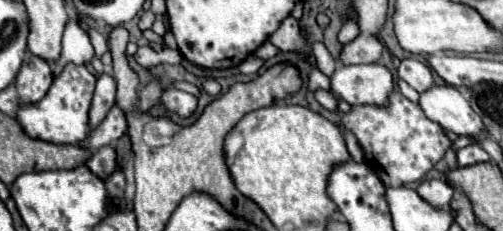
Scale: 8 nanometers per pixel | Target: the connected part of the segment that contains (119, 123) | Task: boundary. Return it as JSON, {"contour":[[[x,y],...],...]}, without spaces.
{"contour":[[[113,107],[113,109],[107,113],[105,121],[97,127],[97,131],[95,131],[93,135],[89,135],[89,137],[87,137],[83,143],[79,143],[79,145],[97,151],[97,149],[101,149],[101,147],[105,147],[105,145],[113,145],[113,143],[115,143],[117,139],[121,139],[125,133],[127,133],[127,119],[125,119],[125,115],[123,115],[123,111],[121,111],[119,107]]]}

